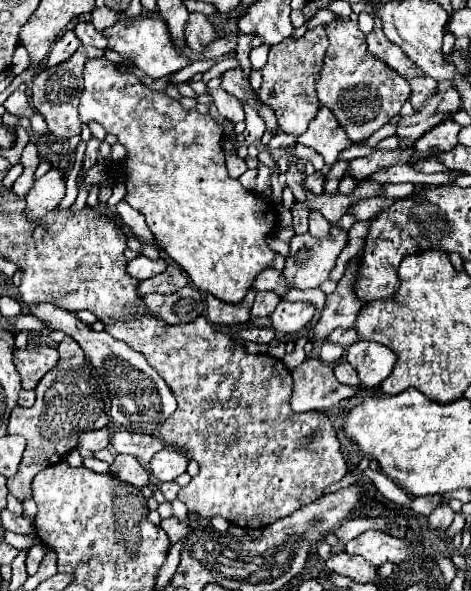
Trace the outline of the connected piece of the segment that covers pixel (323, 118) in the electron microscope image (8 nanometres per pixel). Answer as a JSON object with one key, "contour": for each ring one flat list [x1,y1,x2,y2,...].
{"contour":[[322,107,318,111,318,117,314,117,308,131,302,137,298,137,296,141,310,147,310,149,314,149,316,153,320,153,324,157,326,165,338,163,340,153,354,145,346,137,344,129,338,125,334,115,330,113,330,109,326,109,326,107]]}

